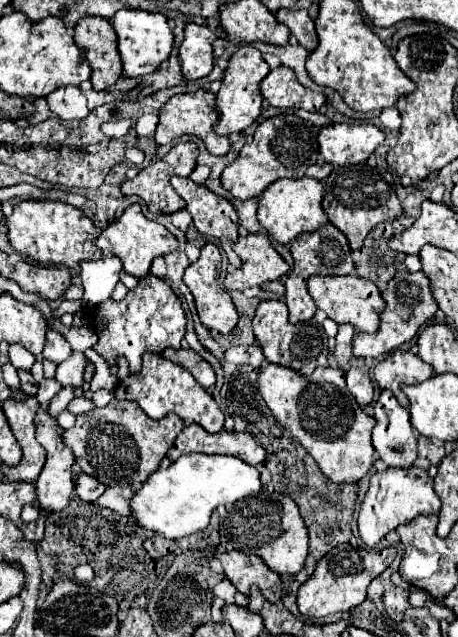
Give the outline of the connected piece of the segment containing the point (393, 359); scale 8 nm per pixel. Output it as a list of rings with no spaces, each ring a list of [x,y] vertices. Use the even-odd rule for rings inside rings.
[[[402,349],[394,351],[392,355],[388,355],[384,361],[380,361],[380,363],[374,367],[374,379],[376,379],[376,383],[380,385],[380,389],[390,389],[402,407],[408,407],[408,397],[406,397],[406,393],[402,391],[402,387],[404,387],[404,385],[422,383],[422,381],[430,379],[432,375],[434,375],[434,371],[432,371],[432,367],[430,367],[428,363],[424,363],[418,355],[414,355],[414,353],[410,353],[410,351],[402,351]]]

